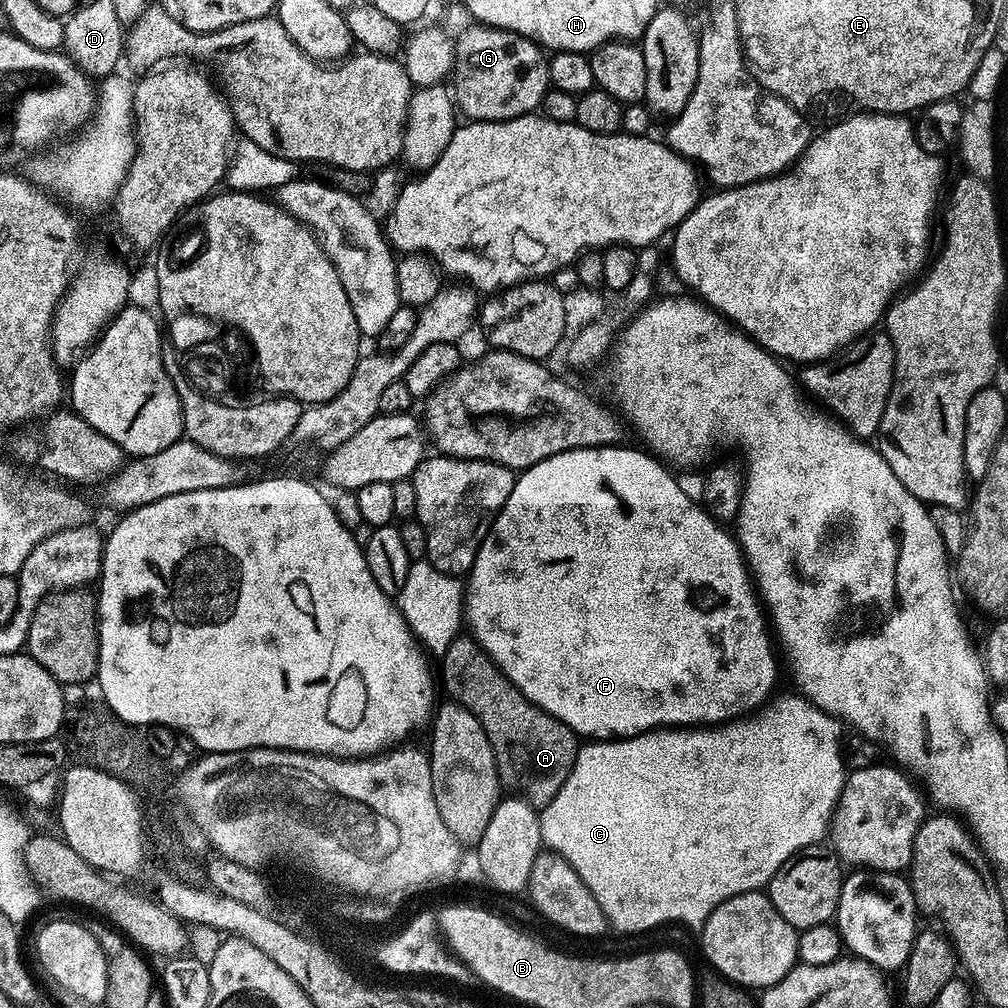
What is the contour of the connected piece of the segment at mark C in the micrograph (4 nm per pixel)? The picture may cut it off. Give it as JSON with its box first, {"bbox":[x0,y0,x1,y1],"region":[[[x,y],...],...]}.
{"bbox":[539,695,846,932],"region":[[[777,695],[759,710],[735,720],[715,726],[664,726],[659,730],[643,732],[603,742],[588,742],[576,753],[576,761],[558,794],[539,813],[540,839],[551,851],[556,852],[582,878],[592,891],[598,906],[604,912],[605,921],[620,932],[644,932],[656,928],[667,920],[681,920],[684,924],[703,926],[710,914],[722,902],[738,894],[763,889],[772,875],[803,848],[819,845],[829,835],[832,813],[840,791],[844,789],[846,765],[842,755],[842,724],[837,717],[816,707],[803,695]]]}

